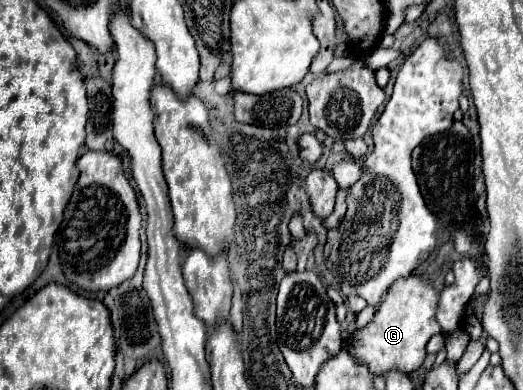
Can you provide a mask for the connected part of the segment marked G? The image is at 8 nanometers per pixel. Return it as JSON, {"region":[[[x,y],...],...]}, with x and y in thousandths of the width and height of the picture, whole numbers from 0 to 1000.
{"region":[[[784,703],[776,713],[761,713],[742,738],[727,790],[715,815],[692,846],[677,846],[662,872],[658,892],[711,949],[711,959],[738,959],[750,944],[772,949],[776,959],[803,944],[815,913],[815,882],[830,856],[841,856],[841,836],[834,826],[837,790],[837,744],[834,733],[799,703]]]}

